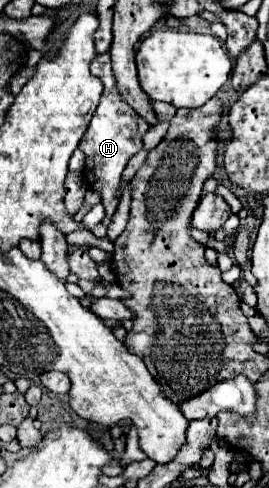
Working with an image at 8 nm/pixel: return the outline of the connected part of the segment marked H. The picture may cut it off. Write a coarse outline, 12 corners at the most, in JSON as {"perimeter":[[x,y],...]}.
{"perimeter":[[108,53],[92,61],[104,83],[80,141],[84,179],[106,215],[120,203],[128,159],[150,125],[116,87]]}

